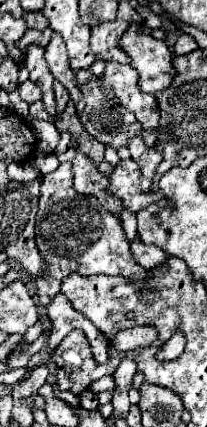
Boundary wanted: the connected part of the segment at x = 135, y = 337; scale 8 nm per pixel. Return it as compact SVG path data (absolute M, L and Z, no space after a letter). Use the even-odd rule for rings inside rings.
M145 324L145 326L133 326L133 328L127 328L127 330L119 330L115 334L113 340L109 340L109 344L119 350L119 352L135 352L135 350L145 350L149 348L155 340L157 340L159 332L155 326L151 324Z

